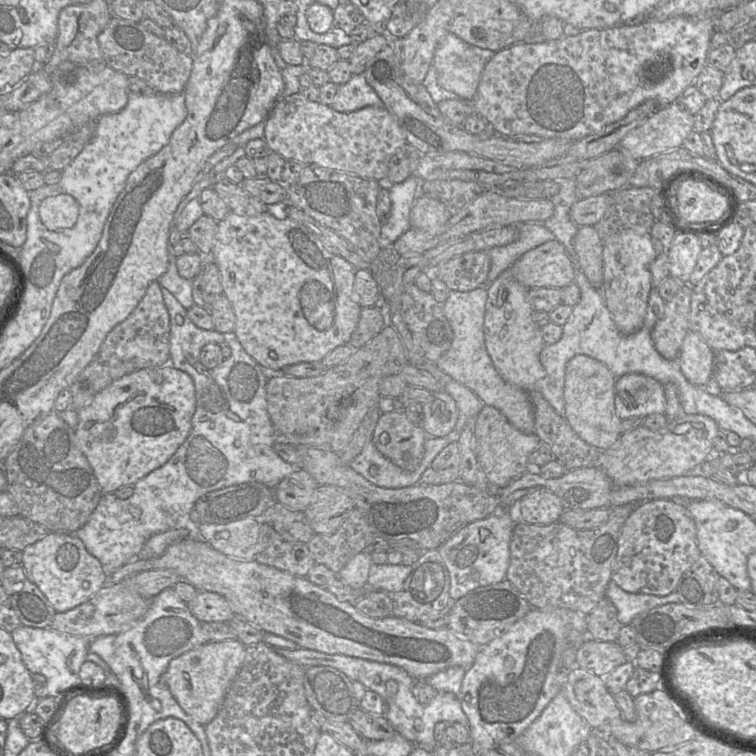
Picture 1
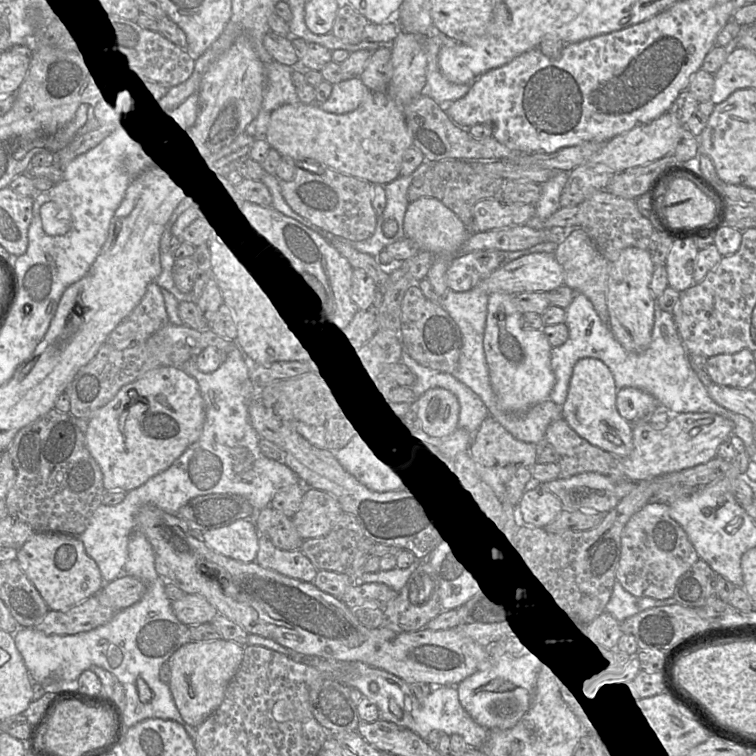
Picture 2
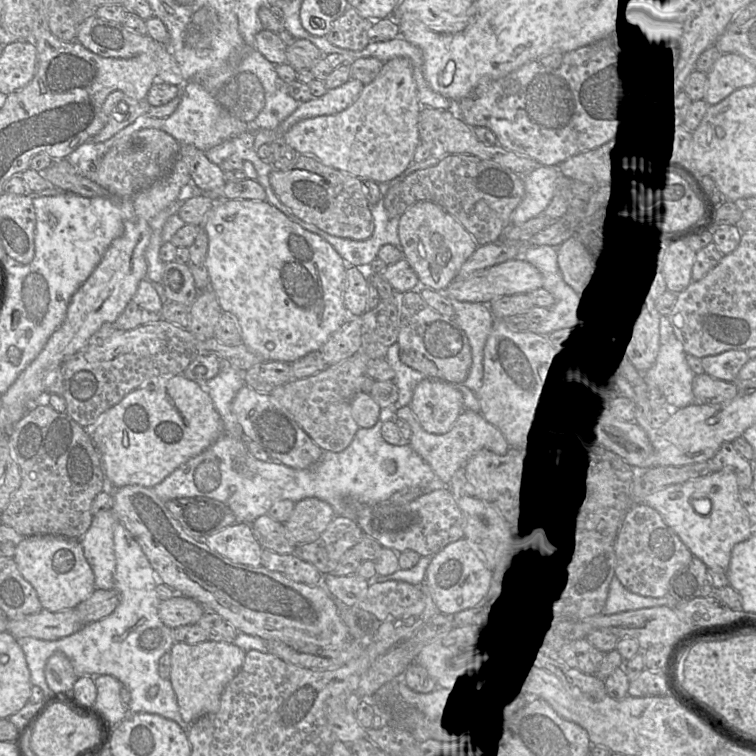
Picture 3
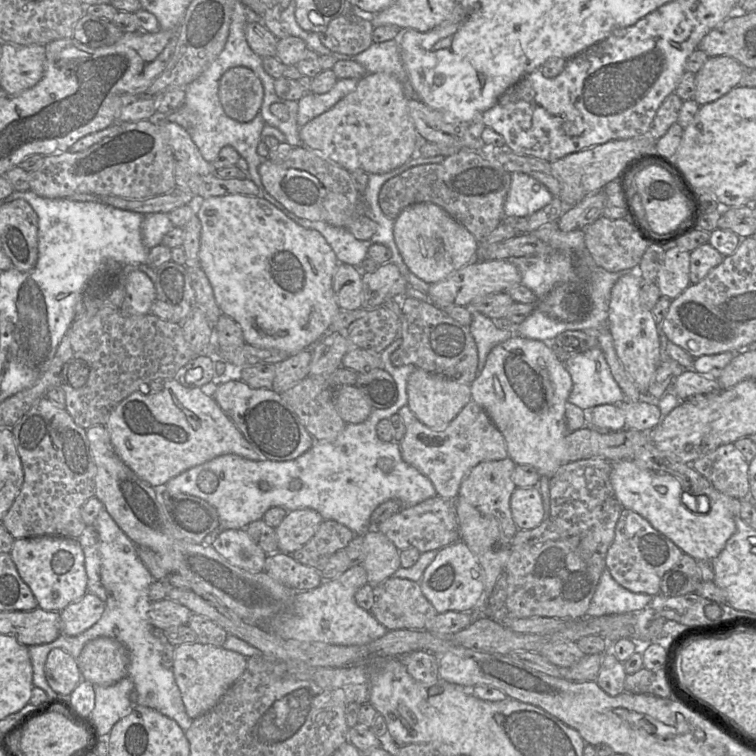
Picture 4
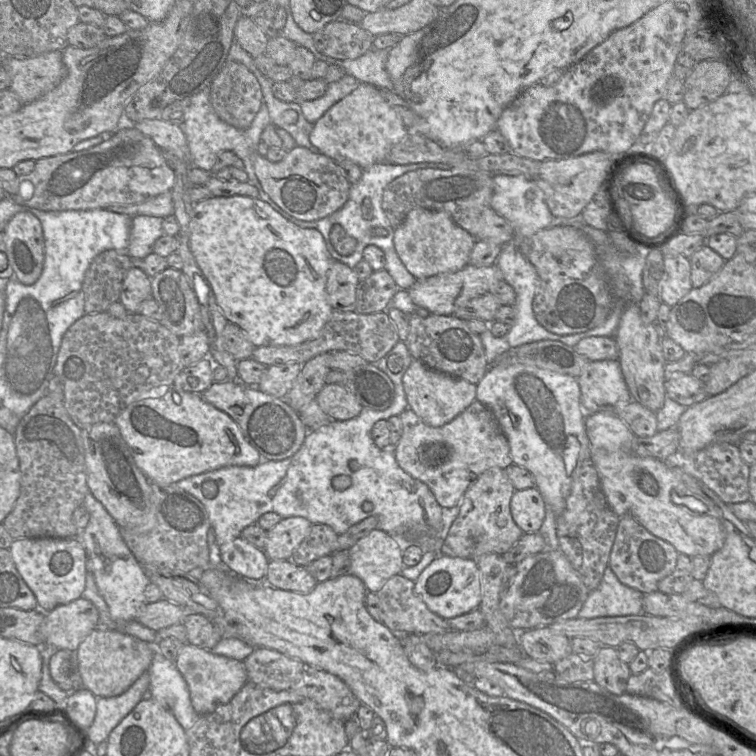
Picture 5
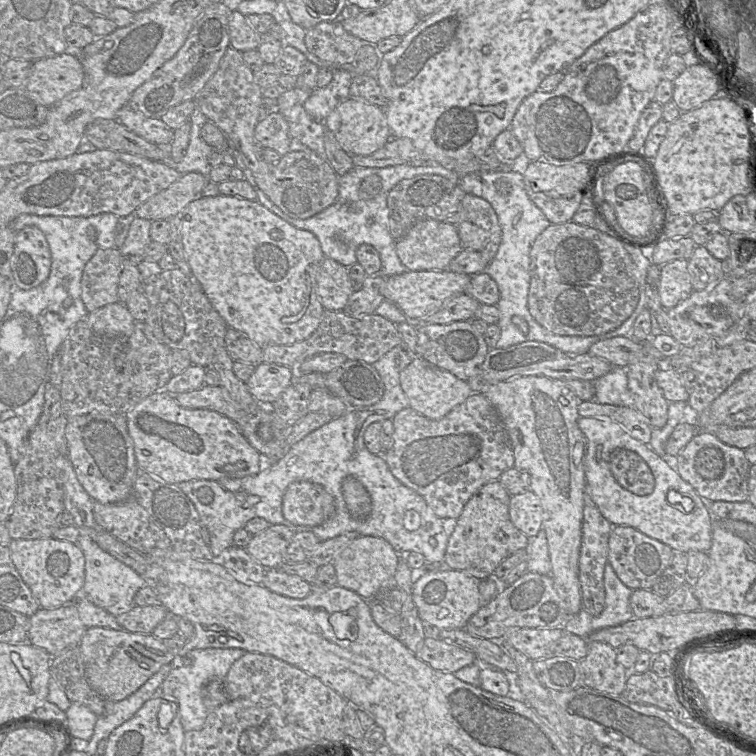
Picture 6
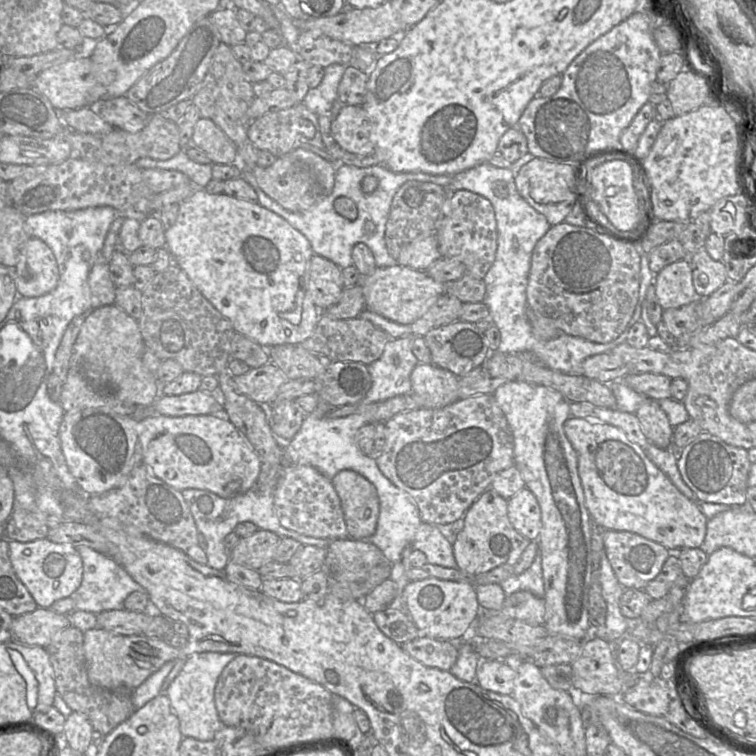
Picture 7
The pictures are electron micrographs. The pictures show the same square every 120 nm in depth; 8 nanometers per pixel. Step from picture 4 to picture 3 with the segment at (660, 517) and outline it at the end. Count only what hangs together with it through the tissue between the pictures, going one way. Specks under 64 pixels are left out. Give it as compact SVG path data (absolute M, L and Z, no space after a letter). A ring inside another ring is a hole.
M724 468L681 484L667 486L646 496L642 503L661 515L693 557L700 559L709 569L726 571L733 547L748 539L755 531L740 502L739 491L735 472L731 468ZM699 501L706 505L706 510L709 508L707 515L697 511Z

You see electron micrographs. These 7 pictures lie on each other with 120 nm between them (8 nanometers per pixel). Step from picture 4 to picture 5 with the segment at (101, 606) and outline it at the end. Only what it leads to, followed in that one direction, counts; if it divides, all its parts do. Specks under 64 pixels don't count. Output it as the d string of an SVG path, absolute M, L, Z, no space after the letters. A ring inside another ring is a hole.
M80 597L45 613L41 624L41 640L44 645L51 645L59 650L75 652L80 643L98 626L99 614L96 607L89 600Z

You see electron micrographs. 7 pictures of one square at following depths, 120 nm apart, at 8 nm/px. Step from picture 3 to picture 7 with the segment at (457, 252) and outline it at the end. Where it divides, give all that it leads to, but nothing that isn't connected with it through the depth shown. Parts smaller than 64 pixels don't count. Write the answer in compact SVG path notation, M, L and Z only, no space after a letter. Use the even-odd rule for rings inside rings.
M436 233L406 244L400 251L399 265L415 270L427 270L435 261L442 258Z

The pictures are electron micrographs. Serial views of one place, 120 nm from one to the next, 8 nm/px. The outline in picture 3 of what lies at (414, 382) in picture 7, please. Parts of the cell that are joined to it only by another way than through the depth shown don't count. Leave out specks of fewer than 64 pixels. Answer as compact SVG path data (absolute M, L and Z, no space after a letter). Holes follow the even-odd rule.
M427 377L415 387L410 407L426 432L441 435L453 427L464 410L463 401L454 384Z

